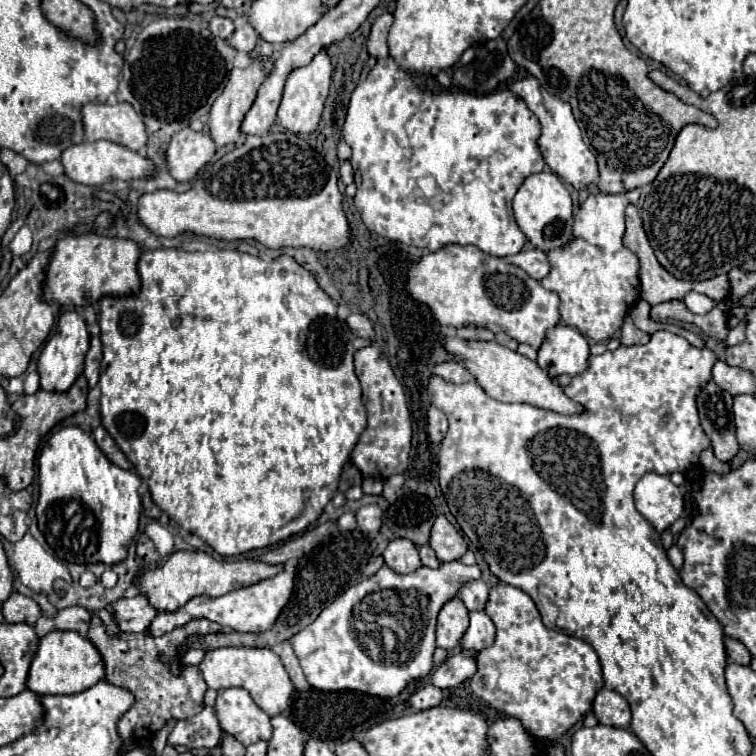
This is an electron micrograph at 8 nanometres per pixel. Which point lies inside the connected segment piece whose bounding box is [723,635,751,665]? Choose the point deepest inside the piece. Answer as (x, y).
(735, 649)

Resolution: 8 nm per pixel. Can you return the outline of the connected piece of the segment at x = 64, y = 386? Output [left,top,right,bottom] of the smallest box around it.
[37,311,89,393]

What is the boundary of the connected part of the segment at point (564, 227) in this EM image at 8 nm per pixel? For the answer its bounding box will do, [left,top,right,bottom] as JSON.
[513,171,573,251]

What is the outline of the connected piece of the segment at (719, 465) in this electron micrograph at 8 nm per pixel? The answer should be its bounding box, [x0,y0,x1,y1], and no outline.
[699,447,731,473]

